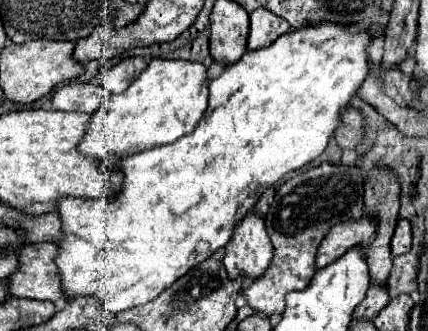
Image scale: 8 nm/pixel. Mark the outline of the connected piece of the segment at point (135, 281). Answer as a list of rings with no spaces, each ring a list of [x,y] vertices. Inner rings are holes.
[[[318,20],[316,22],[308,22],[304,28],[286,32],[284,36],[278,36],[278,40],[274,40],[270,46],[260,48],[260,50],[248,50],[236,64],[228,66],[220,78],[210,80],[210,100],[208,100],[208,110],[204,114],[204,120],[200,120],[200,124],[194,128],[192,134],[182,136],[180,140],[172,142],[172,144],[164,144],[164,146],[156,146],[150,148],[148,152],[140,152],[134,156],[128,156],[122,164],[124,168],[124,188],[122,194],[114,200],[114,202],[106,202],[102,200],[82,200],[82,198],[60,198],[58,200],[58,214],[62,218],[62,230],[64,230],[64,240],[58,242],[60,252],[56,258],[60,276],[62,276],[62,290],[68,296],[98,296],[104,302],[104,310],[108,314],[116,314],[122,312],[126,308],[132,306],[142,306],[150,300],[154,300],[164,288],[168,288],[174,280],[178,280],[180,276],[184,276],[190,268],[194,268],[196,264],[204,262],[206,258],[210,258],[218,248],[226,246],[228,240],[232,238],[232,232],[236,228],[236,224],[240,224],[240,220],[244,220],[244,216],[248,212],[252,212],[252,208],[256,206],[258,198],[262,196],[262,192],[266,188],[270,188],[274,182],[278,182],[284,174],[300,170],[302,166],[306,166],[308,162],[312,162],[314,158],[318,158],[330,138],[334,136],[334,132],[340,128],[342,124],[342,110],[350,104],[352,96],[358,92],[358,88],[362,86],[362,82],[368,78],[368,46],[372,42],[372,36],[366,30],[356,30],[352,32],[352,26],[348,24],[336,24],[336,22],[326,22],[326,20]]]

